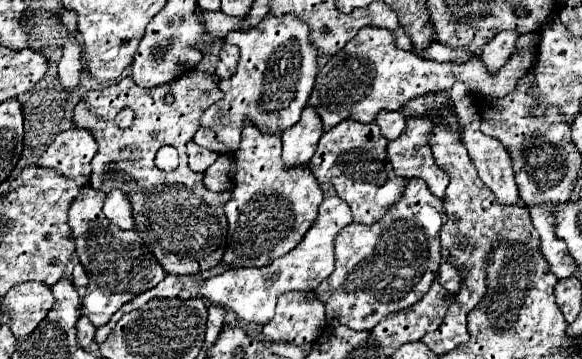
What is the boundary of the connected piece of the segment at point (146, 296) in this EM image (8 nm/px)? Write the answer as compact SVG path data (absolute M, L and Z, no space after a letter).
M168 274L156 288L150 288L150 290L138 294L132 302L128 302L128 304L124 306L124 310L122 310L122 314L132 312L132 310L144 306L144 304L146 304L148 300L152 300L152 298L176 298L182 288L184 288L184 284L182 284L182 280L180 280L180 276Z

